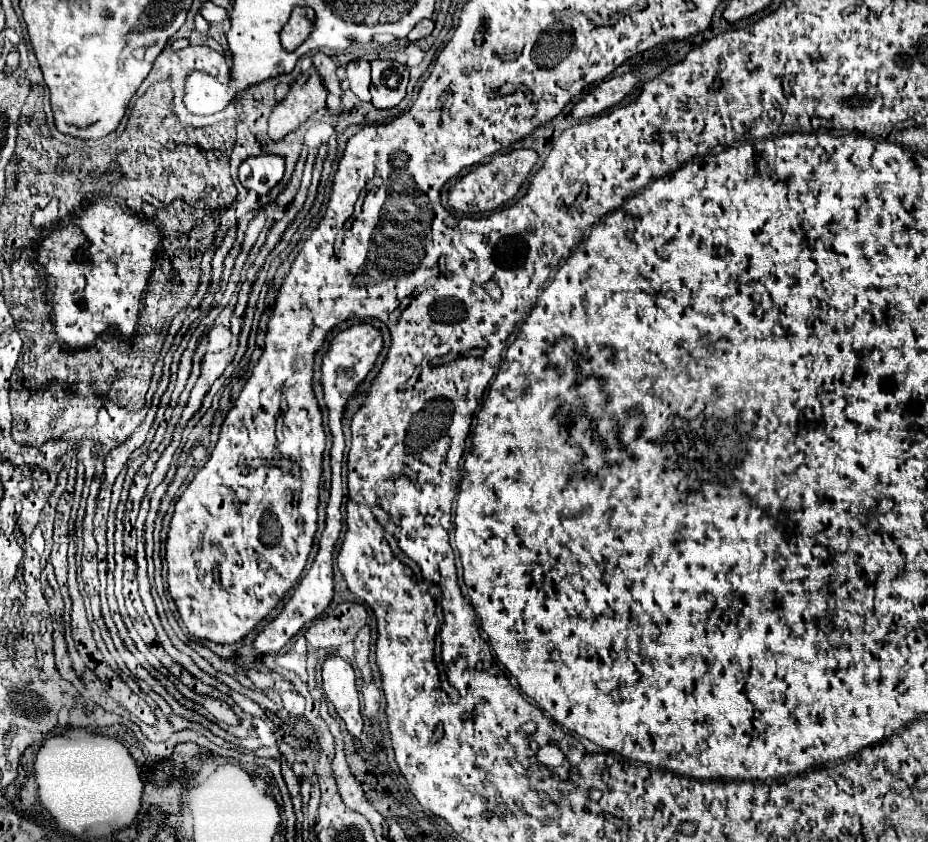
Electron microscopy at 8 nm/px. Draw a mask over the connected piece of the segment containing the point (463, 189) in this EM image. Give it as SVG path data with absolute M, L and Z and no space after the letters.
M514 149L510 153L494 155L486 165L472 169L466 177L454 183L454 187L450 189L450 205L464 213L478 213L478 211L486 213L502 207L520 191L536 161L538 161L538 153L532 149Z

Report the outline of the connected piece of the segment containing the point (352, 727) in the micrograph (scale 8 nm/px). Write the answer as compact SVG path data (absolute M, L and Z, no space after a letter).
M330 657L324 661L322 665L322 689L326 693L326 697L330 699L330 703L336 707L336 713L344 719L346 729L350 731L352 737L360 737L364 721L360 715L360 699L358 699L358 689L356 689L356 673L352 669L352 665L340 657Z

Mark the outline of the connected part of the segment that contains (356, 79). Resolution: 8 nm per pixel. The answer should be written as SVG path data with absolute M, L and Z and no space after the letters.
M356 59L350 61L346 65L346 75L350 81L350 89L356 97L360 97L362 101L370 101L370 63L364 59Z

